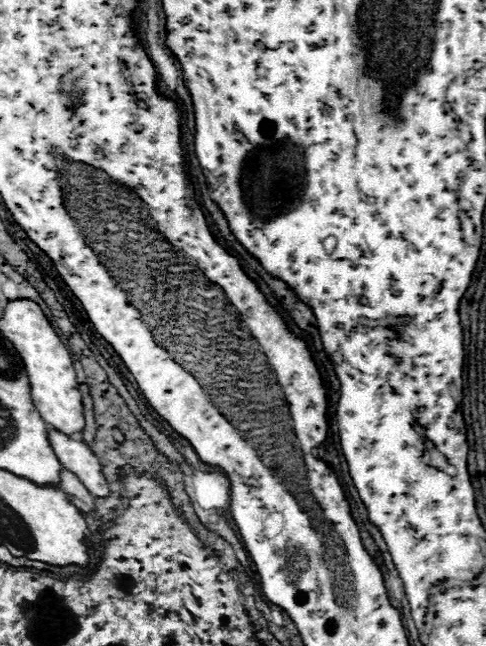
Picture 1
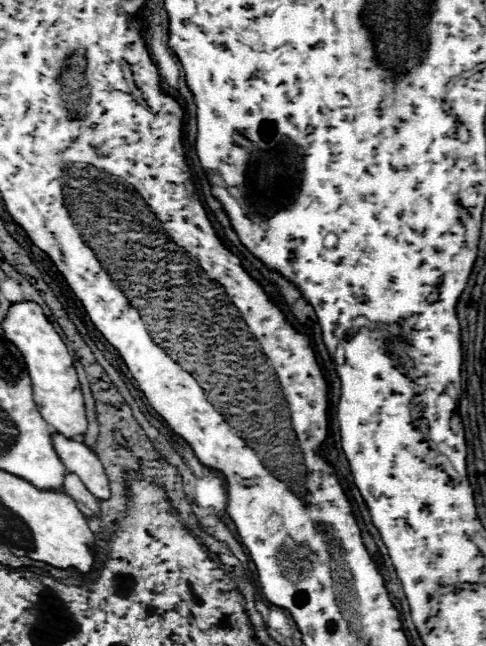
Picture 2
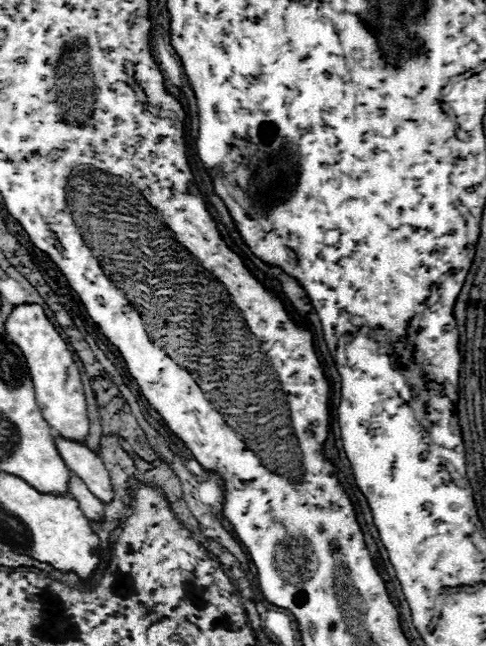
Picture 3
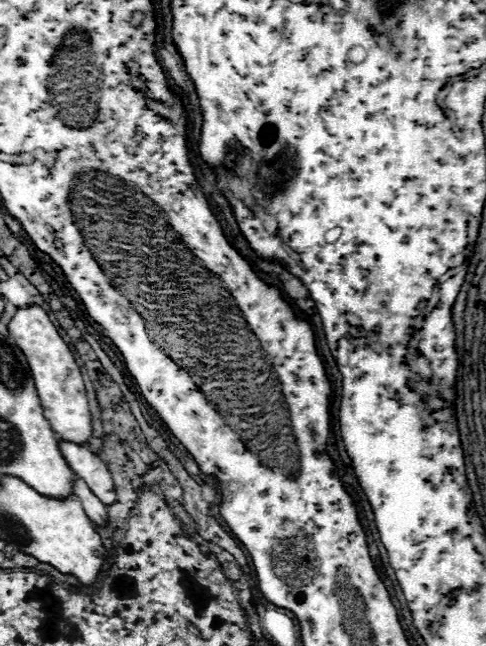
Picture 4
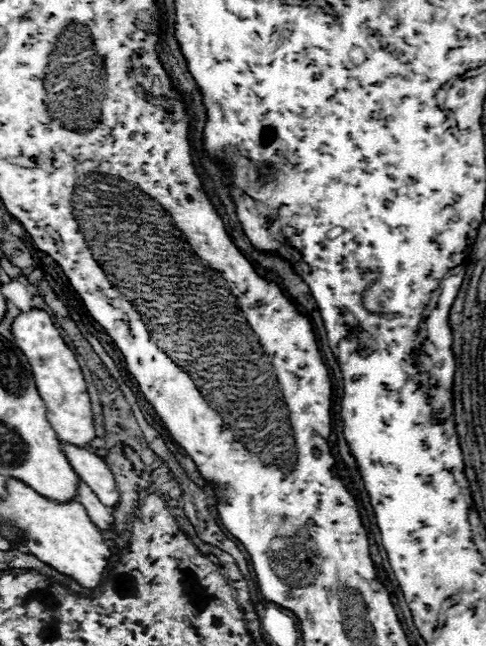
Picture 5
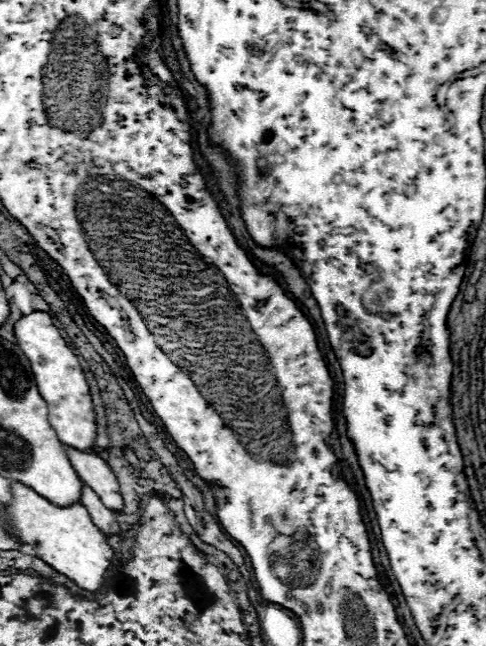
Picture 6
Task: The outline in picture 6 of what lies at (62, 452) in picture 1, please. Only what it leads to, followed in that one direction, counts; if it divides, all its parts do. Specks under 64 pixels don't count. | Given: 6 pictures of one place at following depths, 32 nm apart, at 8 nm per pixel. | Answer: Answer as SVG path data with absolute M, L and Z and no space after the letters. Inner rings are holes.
M66 446L66 454L76 474L80 476L80 480L100 496L104 506L120 512L124 508L124 500L122 500L120 484L112 468L100 456L90 454L90 452L82 452L82 450Z

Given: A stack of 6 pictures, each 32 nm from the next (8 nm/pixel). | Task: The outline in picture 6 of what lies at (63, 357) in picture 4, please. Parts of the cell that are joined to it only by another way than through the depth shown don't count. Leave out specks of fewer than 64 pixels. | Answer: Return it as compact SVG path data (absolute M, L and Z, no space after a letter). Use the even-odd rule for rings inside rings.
M32 312L28 316L22 316L14 326L14 334L20 350L30 360L36 386L40 390L40 396L48 404L48 418L60 442L82 452L92 450L98 426L90 396L90 384L76 354L68 348L66 340L60 336L60 330L54 326L52 316L46 312Z

